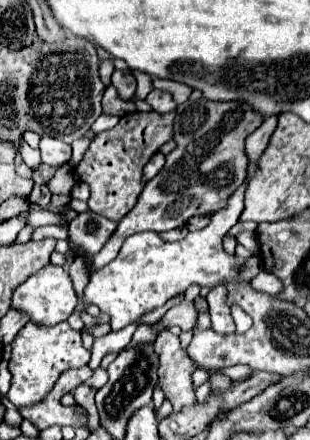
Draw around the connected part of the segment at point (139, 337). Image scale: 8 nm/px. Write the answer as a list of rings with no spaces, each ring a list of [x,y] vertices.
[[[141,323],[135,331],[131,342],[125,347],[126,349],[135,348],[140,344],[152,343],[155,341],[157,335],[152,330],[152,325]]]

